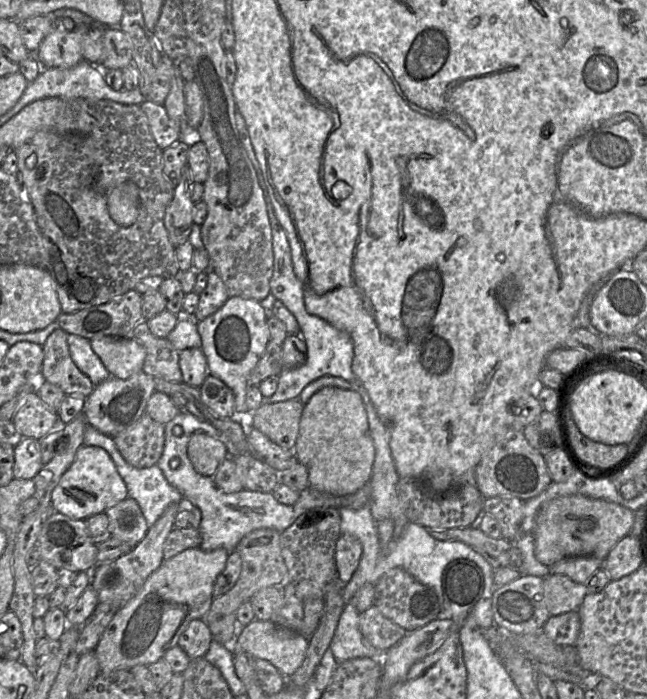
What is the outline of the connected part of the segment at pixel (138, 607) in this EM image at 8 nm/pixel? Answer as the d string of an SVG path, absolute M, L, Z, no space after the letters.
M196 547L164 561L106 627L94 650L100 672L130 670L136 665L148 666L178 645L191 621L206 619L214 600L215 580L224 570L229 553L224 548L205 551Z

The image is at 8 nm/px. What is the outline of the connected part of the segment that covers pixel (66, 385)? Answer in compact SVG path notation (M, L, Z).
M56 329L44 343L43 380L60 387L66 395L88 397L95 386L71 359L67 335Z

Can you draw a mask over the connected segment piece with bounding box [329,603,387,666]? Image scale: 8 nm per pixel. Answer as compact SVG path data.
M353 603L346 604L340 615L338 626L329 649L332 651L338 664L353 658L371 658L381 661L383 666L383 658L387 650L380 650L373 647L361 634L359 629L359 615Z

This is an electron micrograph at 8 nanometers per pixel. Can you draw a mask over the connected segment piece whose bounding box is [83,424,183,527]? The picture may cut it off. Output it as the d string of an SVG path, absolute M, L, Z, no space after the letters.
M87 424L84 432L83 444L86 446L98 446L108 452L116 465L119 475L126 484L128 496L138 502L148 527L151 527L156 523L171 503L181 503L183 499L182 494L179 490L169 484L158 465L153 465L149 468L136 468L130 465L117 449L113 437L108 436L97 430L95 427Z

